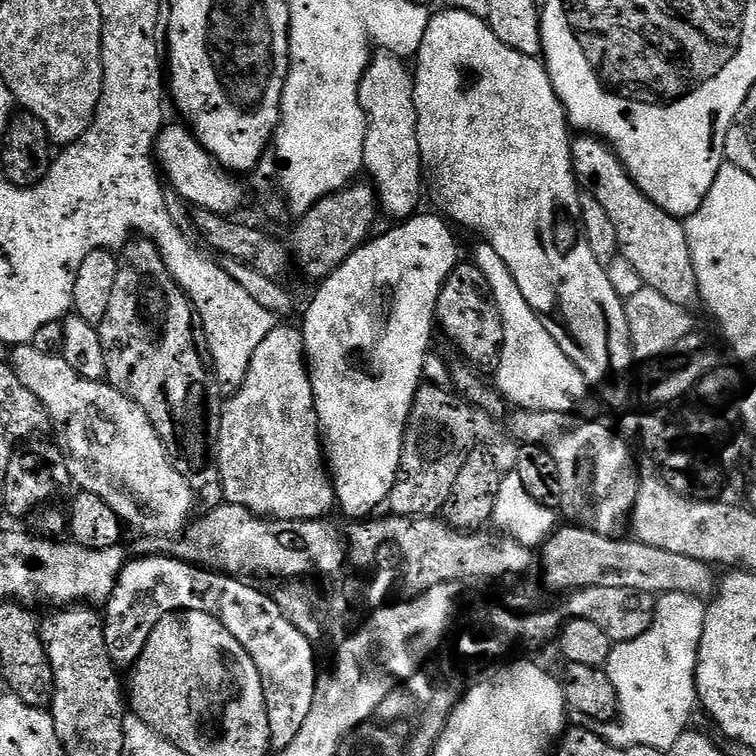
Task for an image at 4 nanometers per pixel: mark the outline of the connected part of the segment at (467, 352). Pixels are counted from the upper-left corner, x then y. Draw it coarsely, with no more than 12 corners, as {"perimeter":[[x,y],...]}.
{"perimeter":[[460,262],[436,324],[469,365],[491,365],[504,327],[488,280]]}

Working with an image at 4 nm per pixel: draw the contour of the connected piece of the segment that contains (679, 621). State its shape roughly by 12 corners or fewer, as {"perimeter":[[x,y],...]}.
{"perimeter":[[658,596],[650,630],[613,645],[608,744],[667,754],[698,708],[705,607]]}

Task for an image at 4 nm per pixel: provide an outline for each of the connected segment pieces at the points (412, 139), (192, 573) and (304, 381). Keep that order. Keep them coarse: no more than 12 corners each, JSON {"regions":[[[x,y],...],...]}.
{"regions":[[[373,55],[360,79],[364,168],[389,217],[420,207],[413,73]],[[140,554],[102,608],[131,669],[166,614],[202,610],[262,674],[273,749],[314,703],[313,641],[255,583]],[[304,333],[262,338],[224,400],[225,501],[274,520],[337,507]]]}

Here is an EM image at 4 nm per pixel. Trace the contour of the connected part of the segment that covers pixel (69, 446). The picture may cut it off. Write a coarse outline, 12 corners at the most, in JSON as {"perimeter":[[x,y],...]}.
{"perimeter":[[31,343],[11,349],[71,483],[145,537],[193,519],[142,406]]}

